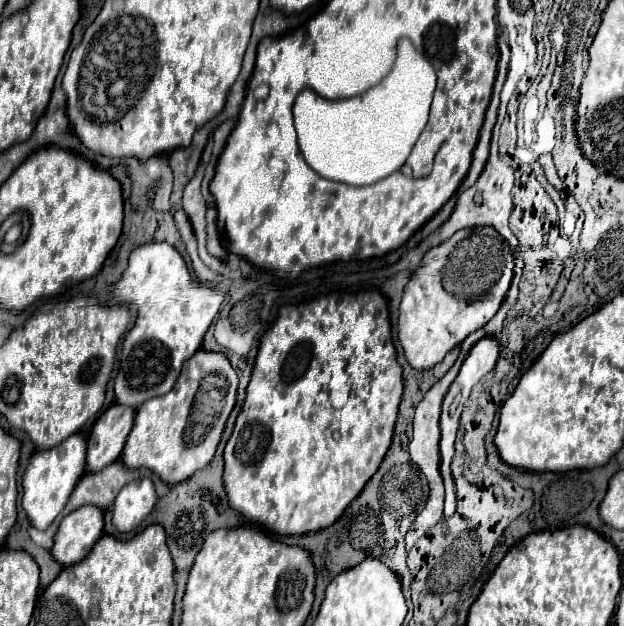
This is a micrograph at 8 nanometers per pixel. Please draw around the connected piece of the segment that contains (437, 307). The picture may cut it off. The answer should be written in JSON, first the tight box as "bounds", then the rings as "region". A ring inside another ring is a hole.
{"bounds":[399,226,511,370],"region":[[[491,226],[459,230],[443,244],[431,248],[405,286],[399,306],[399,342],[407,362],[417,370],[439,364],[453,346],[495,316],[511,278],[511,248]]]}

